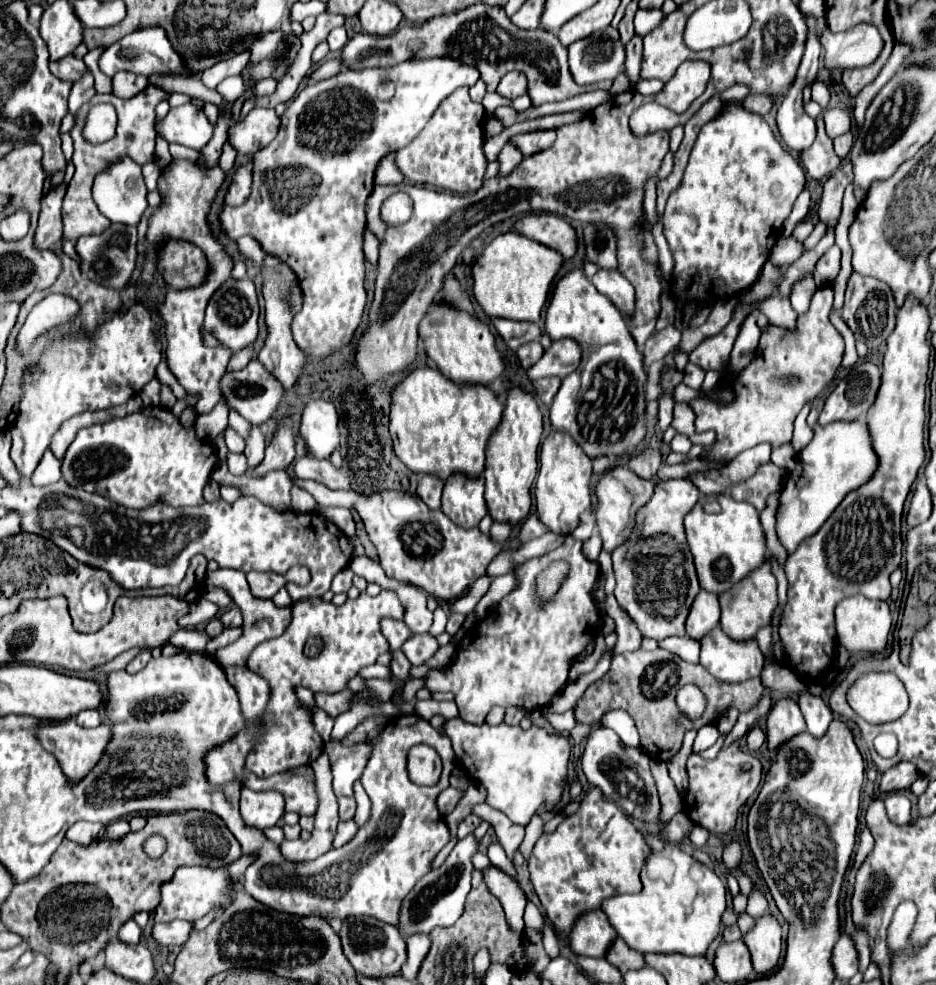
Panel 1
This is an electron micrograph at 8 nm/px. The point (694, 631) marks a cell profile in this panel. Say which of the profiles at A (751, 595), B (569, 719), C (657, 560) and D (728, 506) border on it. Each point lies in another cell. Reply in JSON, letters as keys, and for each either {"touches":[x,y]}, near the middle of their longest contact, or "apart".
{"A":{"touches":[720,611]},"B":"apart","C":{"touches":[689,612]},"D":{"touches":[710,592]}}

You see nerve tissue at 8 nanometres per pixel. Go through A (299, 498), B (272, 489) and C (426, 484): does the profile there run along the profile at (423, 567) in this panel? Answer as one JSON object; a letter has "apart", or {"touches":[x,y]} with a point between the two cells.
{"A":{"touches":[306,492]},"B":{"touches":[290,479]},"C":{"touches":[425,503]}}

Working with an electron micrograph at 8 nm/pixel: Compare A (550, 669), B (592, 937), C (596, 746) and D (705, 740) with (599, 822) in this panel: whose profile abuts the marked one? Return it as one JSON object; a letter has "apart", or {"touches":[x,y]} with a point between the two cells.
{"A":"apart","B":{"touches":[576,923]},"C":{"touches":[616,805]},"D":"apart"}

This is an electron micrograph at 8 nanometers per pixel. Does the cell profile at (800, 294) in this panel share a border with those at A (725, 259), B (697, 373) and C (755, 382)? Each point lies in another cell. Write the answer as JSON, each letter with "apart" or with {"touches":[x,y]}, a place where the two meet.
{"A":"apart","B":"apart","C":{"touches":[809,303]}}

